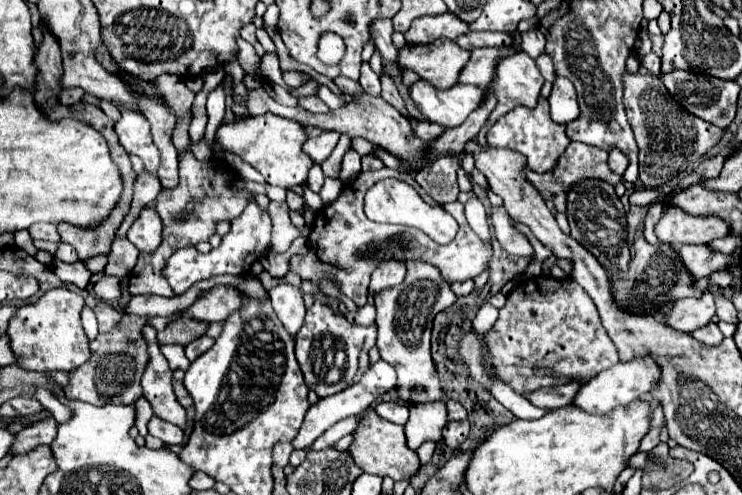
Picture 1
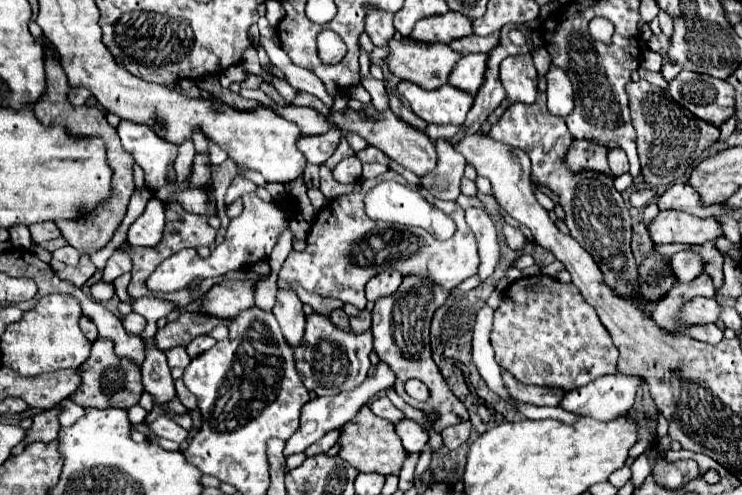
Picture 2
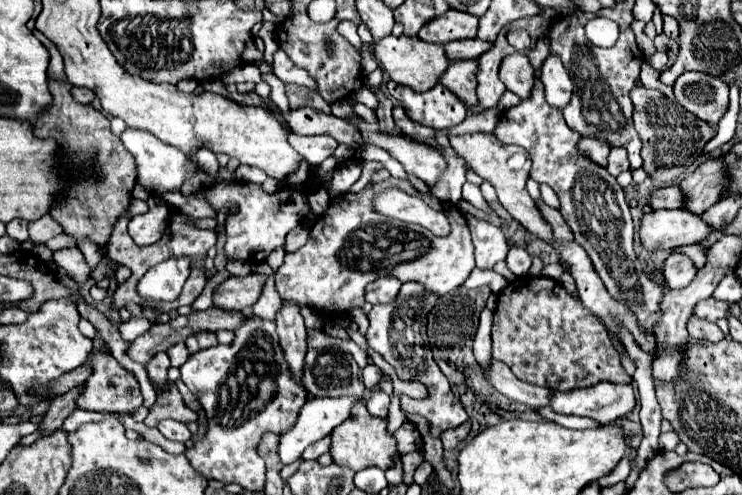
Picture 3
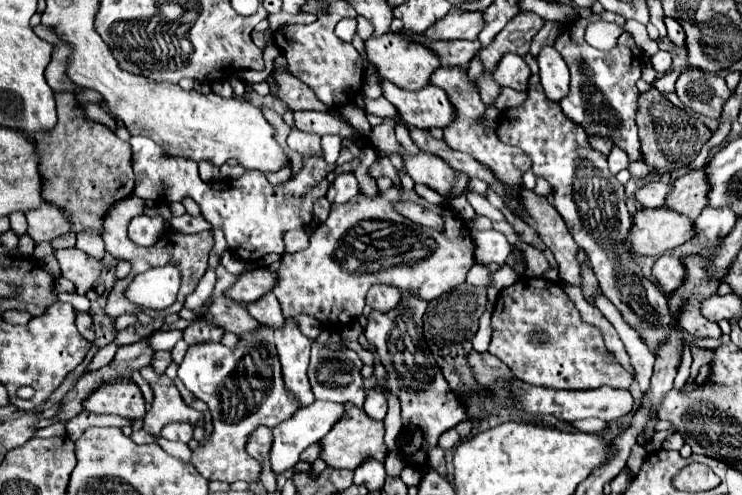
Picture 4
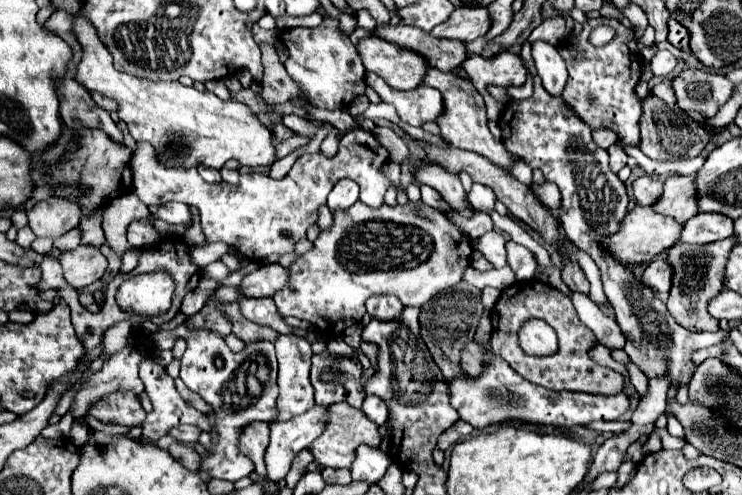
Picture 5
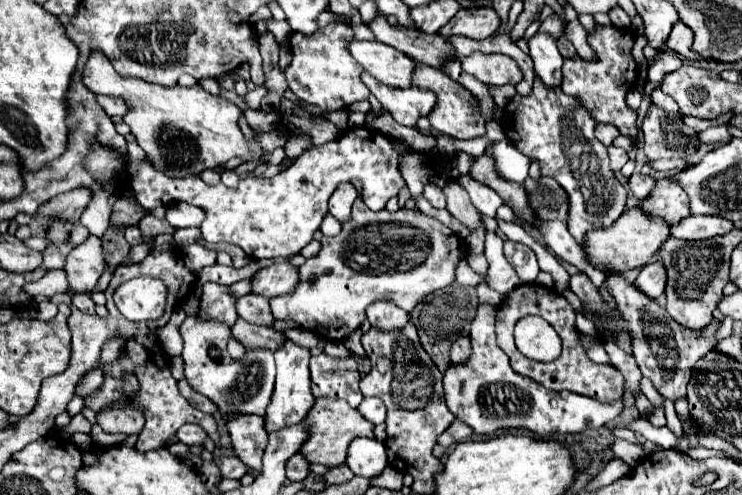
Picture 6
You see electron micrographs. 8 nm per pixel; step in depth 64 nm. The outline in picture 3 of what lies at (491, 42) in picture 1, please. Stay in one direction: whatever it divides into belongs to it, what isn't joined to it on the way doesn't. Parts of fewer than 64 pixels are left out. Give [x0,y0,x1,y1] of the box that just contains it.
[446,38,492,60]

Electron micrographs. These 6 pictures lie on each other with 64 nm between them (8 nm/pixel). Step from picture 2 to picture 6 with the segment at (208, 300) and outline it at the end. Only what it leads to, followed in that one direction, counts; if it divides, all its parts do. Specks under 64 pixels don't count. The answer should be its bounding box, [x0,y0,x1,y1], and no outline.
[252,262,298,298]

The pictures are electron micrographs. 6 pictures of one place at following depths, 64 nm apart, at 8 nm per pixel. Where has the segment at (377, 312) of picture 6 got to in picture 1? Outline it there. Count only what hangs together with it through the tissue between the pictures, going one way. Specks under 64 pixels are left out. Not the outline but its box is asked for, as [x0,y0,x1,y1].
[368,258,406,294]

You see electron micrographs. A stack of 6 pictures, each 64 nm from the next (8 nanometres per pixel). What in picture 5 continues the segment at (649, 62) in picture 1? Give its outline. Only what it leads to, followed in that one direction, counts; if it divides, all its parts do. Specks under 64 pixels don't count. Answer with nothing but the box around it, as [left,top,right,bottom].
[652,50,676,78]

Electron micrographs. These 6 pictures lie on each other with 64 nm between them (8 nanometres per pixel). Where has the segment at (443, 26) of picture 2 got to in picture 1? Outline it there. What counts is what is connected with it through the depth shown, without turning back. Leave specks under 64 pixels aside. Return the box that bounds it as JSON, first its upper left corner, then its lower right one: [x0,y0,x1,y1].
[404,12,470,44]

